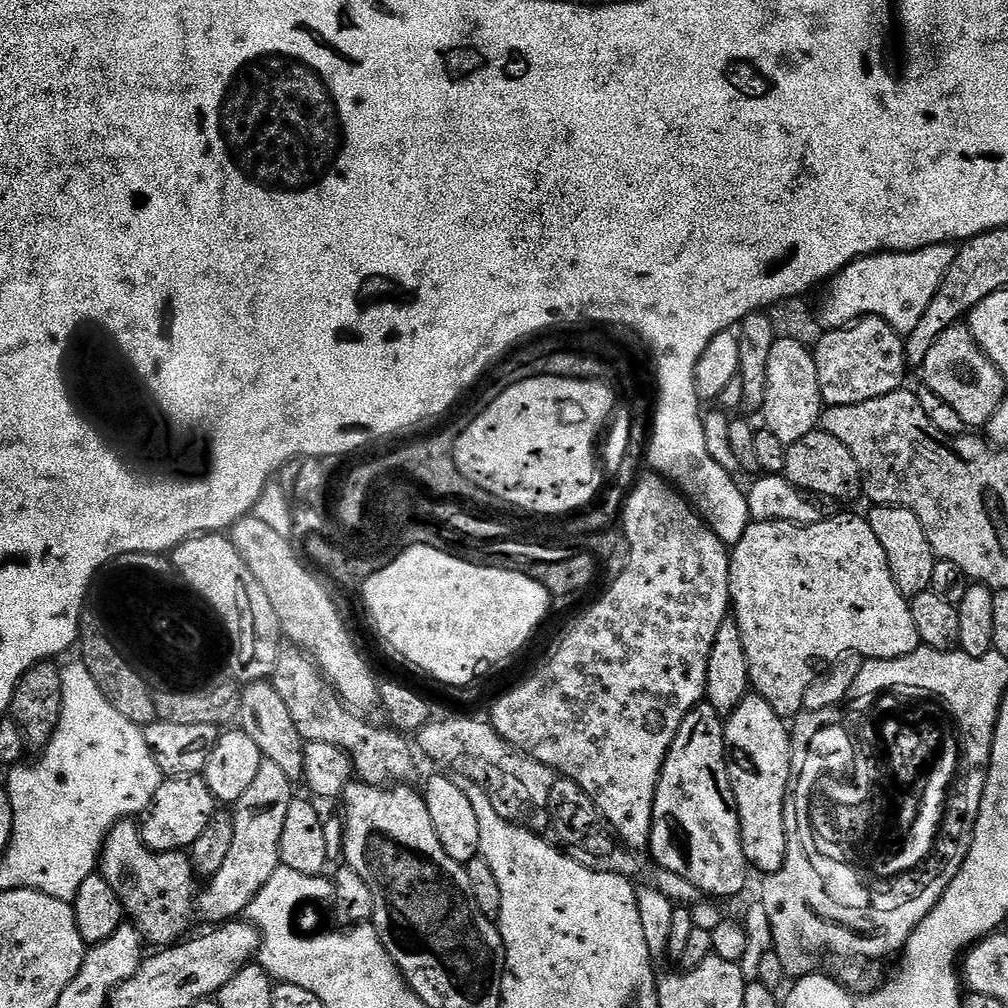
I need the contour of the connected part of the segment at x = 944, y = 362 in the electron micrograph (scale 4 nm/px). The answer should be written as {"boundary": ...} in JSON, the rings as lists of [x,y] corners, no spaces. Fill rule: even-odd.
{"boundary":[[[964,326],[947,328],[930,346],[926,354],[926,362],[922,366],[924,372],[923,387],[929,388],[942,402],[954,406],[954,411],[962,415],[962,422],[969,429],[980,430],[990,422],[990,414],[998,410],[1002,398],[1006,395],[1006,378],[990,362],[990,358],[979,348],[976,340]]]}

